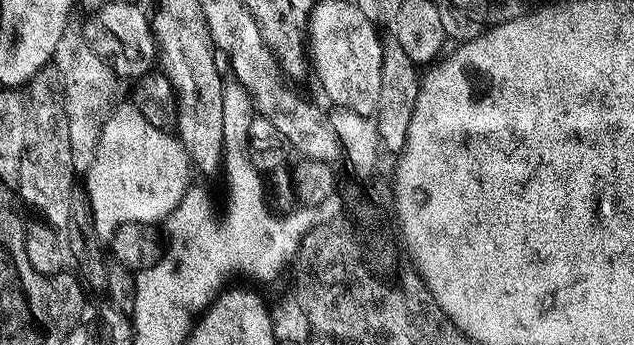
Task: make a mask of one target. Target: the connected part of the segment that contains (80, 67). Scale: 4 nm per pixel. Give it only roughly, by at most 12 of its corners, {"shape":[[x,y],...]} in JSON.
{"shape":[[75,19],[57,41],[77,173],[90,169],[117,100],[112,67]]}

